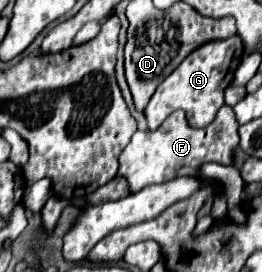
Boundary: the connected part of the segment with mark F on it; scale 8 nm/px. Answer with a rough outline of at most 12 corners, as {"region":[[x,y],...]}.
{"region":[[232,107],[204,127],[174,111],[156,131],[136,131],[118,177],[131,192],[199,178],[238,147]]}

